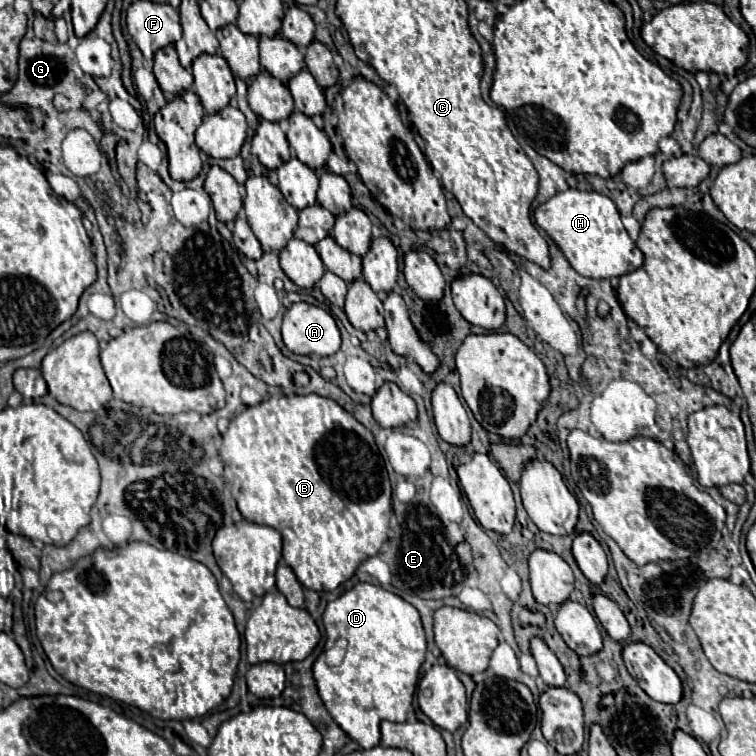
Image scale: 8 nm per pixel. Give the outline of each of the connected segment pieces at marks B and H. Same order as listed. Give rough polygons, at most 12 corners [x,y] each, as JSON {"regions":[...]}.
{"regions":[[[320,395],[230,421],[224,479],[334,591],[388,539],[372,433]],[[556,193],[534,221],[582,277],[620,277],[644,255],[614,201]]]}

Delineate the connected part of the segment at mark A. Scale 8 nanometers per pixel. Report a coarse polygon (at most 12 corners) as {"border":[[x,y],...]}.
{"border":[[292,303],[282,341],[294,355],[334,355],[334,317]]}

